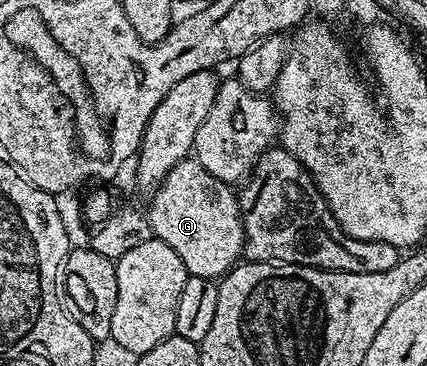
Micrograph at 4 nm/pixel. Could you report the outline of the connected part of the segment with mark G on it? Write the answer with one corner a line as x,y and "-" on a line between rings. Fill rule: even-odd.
198,160
177,162
154,189
151,209
146,209
147,222
154,239
165,242
185,266
188,276
215,280
222,278
240,263
245,252
241,204
232,185
213,178

